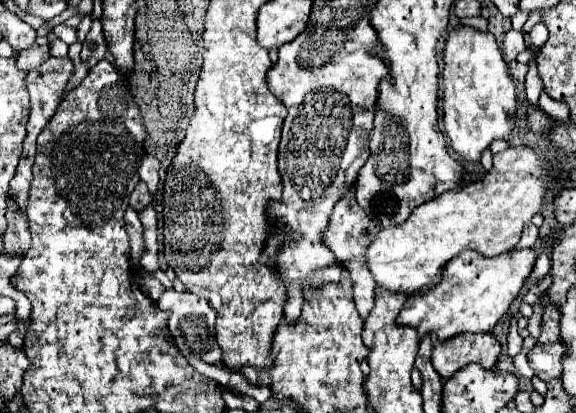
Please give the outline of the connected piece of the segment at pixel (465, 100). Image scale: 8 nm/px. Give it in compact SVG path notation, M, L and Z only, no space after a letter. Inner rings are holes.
M460 27L448 33L442 51L442 79L444 79L444 131L452 141L452 149L468 161L480 161L480 155L494 139L504 139L510 135L516 117L516 87L508 75L508 63L490 31L478 31L472 27Z

